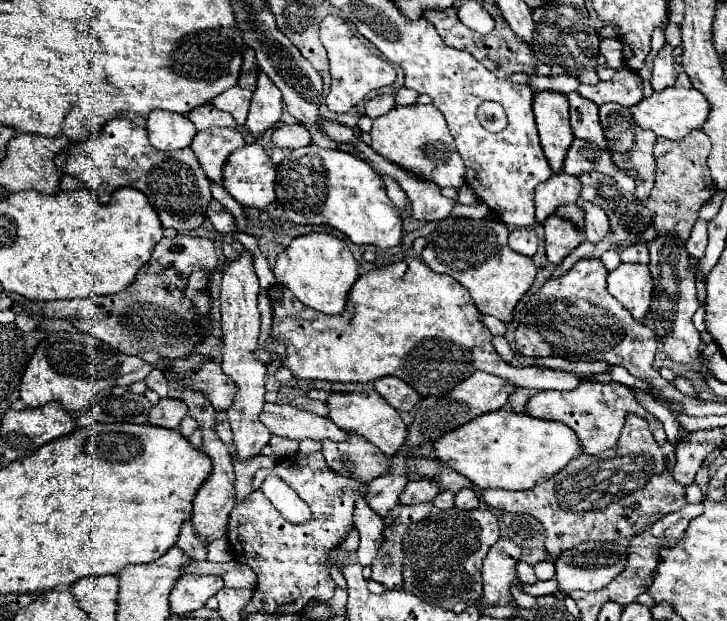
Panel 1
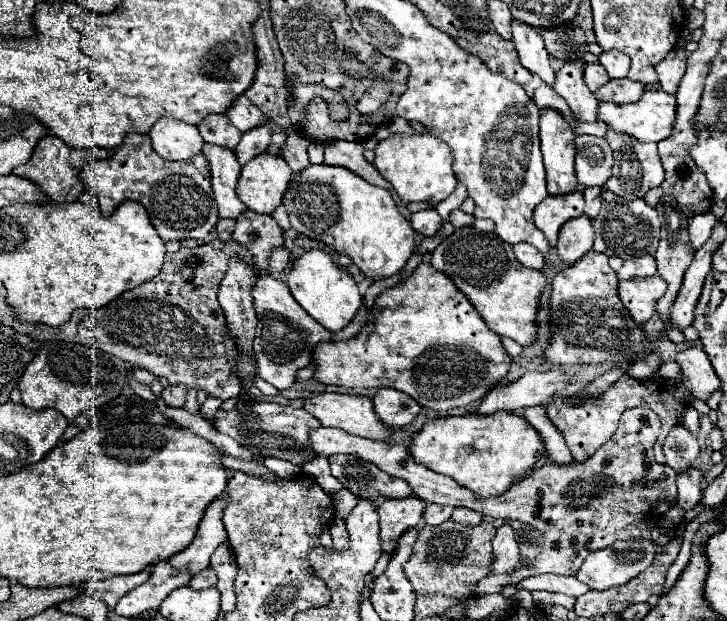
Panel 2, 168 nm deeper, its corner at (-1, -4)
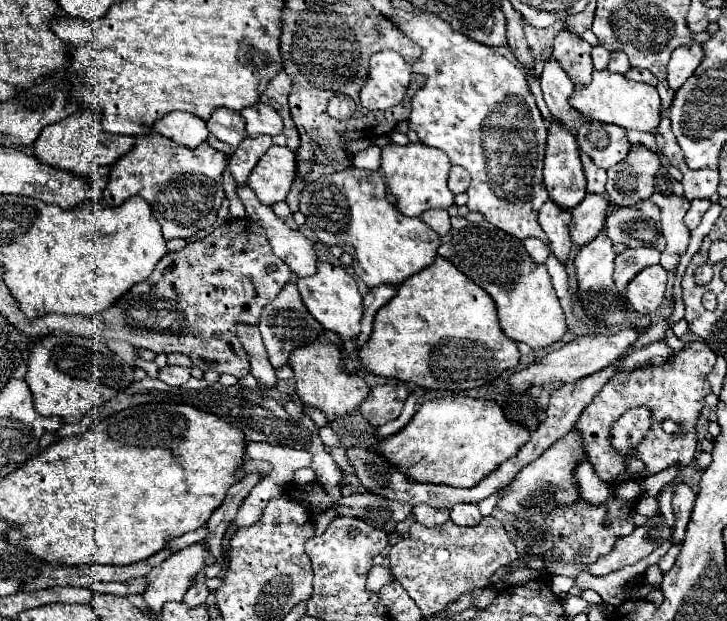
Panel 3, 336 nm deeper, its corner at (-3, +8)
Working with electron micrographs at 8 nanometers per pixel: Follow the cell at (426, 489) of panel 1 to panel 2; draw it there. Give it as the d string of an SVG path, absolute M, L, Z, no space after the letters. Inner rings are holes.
M407 496L399 500L385 500L379 504L379 526L381 526L381 546L385 552L393 552L397 546L397 536L405 532L405 528L413 528L419 524L425 512L425 500L417 496Z

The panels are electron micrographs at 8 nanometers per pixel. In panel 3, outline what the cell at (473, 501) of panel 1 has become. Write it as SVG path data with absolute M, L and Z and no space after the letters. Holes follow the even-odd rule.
M457 504L451 510L451 520L457 526L477 526L481 522L481 514L477 504Z

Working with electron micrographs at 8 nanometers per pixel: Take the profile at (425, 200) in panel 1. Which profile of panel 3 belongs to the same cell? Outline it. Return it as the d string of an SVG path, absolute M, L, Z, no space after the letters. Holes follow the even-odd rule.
M431 208L431 210L423 212L421 220L423 220L425 224L429 224L439 236L447 236L447 234L451 232L451 222L449 222L447 210L439 210L439 208L433 210L433 208Z

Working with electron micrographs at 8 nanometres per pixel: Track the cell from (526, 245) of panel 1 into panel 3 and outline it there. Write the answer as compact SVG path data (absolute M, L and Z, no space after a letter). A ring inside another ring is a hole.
M527 238L525 242L525 250L529 252L529 256L535 260L535 262L545 262L547 260L547 256L549 256L549 246L545 244L545 242L541 242L541 240L537 240L537 238Z

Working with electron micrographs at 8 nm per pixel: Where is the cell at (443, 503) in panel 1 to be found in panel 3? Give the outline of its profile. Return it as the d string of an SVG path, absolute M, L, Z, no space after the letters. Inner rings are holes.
M419 504L413 508L413 518L415 522L433 528L449 520L449 512L435 512L435 508L427 508L427 504Z

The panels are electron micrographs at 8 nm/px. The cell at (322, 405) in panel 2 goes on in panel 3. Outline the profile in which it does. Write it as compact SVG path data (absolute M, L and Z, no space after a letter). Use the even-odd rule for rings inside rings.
M317 336L307 346L295 348L291 352L289 366L293 368L293 374L295 374L295 384L297 384L299 398L305 404L311 404L311 406L319 408L327 416L327 426L319 430L319 436L321 436L323 444L329 447L340 447L340 438L332 429L332 421L338 418L347 418L355 408L359 408L363 396L369 394L369 386L365 384L363 378L357 378L357 376L345 372L341 360L331 350L339 350L339 348L333 342L329 342L325 336ZM309 350L315 350L315 352L309 352Z

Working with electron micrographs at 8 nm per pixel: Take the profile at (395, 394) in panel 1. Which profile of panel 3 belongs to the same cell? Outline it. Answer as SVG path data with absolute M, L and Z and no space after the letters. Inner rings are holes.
M387 384L371 388L369 396L361 402L359 412L371 426L381 426L389 420L397 420L403 404L409 396L407 384Z

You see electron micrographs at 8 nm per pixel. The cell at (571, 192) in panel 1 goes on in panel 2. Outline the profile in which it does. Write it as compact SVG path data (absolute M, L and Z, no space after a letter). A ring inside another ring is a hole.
M573 190L573 192L565 194L565 196L551 196L549 194L533 212L535 226L545 234L549 244L555 246L559 228L567 220L581 216L583 206L585 206L583 190Z

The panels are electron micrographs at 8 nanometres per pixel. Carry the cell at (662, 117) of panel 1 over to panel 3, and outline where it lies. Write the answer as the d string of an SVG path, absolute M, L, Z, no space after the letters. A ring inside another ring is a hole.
M593 70L593 80L585 86L575 86L573 94L569 96L569 104L575 110L589 116L591 120L619 124L627 130L651 132L653 128L659 126L659 120L661 120L661 114L659 114L661 100L659 100L657 88L627 80L625 74L615 74L611 70Z

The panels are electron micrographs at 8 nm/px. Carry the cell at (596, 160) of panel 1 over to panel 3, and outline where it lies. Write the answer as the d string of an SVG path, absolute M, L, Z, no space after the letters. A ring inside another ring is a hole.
M591 122L577 132L579 148L591 156L591 160L601 168L611 168L627 158L631 144L625 136L625 128L615 124Z

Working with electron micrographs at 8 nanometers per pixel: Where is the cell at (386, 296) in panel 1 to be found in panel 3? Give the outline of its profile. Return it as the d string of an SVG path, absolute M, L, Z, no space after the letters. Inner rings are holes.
M437 256L435 264L407 278L397 288L397 296L377 312L373 334L361 348L361 362L365 370L433 390L469 390L491 384L501 372L515 368L519 356L517 344L507 340L499 328L497 306L491 296L441 256Z

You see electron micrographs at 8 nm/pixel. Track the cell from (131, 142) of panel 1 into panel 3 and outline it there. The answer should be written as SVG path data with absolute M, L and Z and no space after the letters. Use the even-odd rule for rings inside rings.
M153 130L135 140L137 142L133 150L111 166L109 184L103 190L103 200L109 206L121 206L131 196L145 198L163 226L165 240L189 240L197 232L211 228L225 198L223 172L229 164L229 156L211 148L207 142L193 150L179 148L179 144L171 144L171 140L155 134Z

